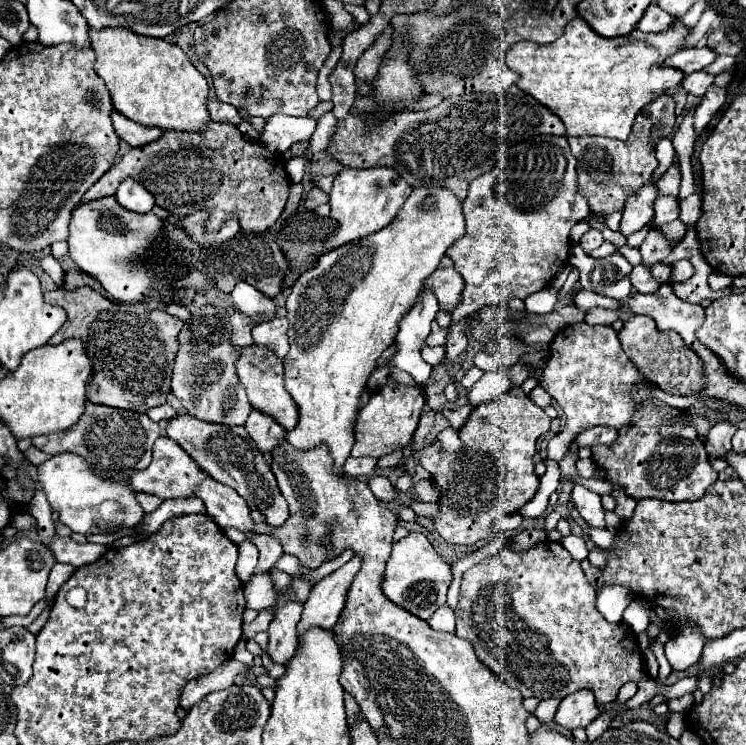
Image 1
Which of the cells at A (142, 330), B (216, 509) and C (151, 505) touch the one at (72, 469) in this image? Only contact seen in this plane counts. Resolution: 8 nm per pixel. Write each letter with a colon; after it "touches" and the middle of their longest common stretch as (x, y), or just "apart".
A: apart
B: touches (131, 487)
C: touches (139, 503)

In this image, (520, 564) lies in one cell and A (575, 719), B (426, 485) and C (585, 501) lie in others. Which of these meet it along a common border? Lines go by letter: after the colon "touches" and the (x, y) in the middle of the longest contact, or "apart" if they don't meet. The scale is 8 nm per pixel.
A: touches (580, 690)
B: apart
C: apart

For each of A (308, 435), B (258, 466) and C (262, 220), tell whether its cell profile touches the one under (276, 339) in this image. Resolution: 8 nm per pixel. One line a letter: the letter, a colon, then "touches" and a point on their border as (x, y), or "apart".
A: touches (288, 338)
B: apart
C: apart

